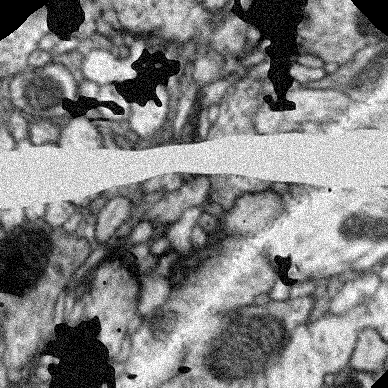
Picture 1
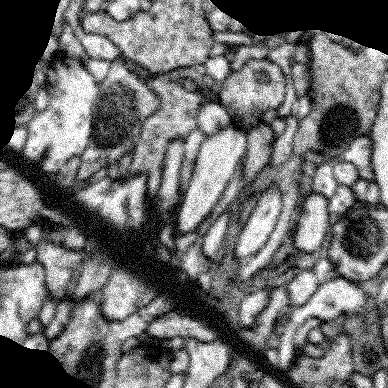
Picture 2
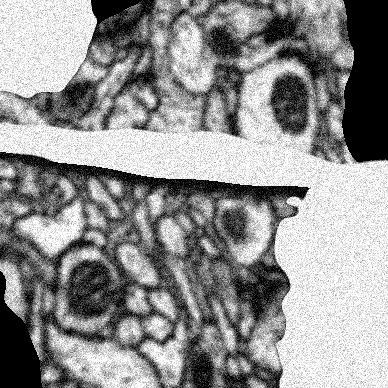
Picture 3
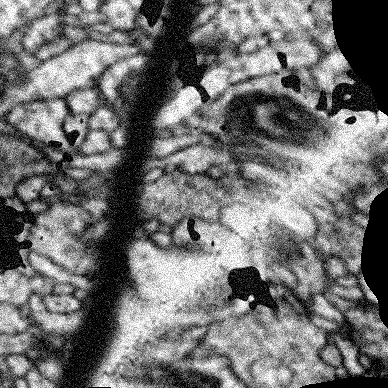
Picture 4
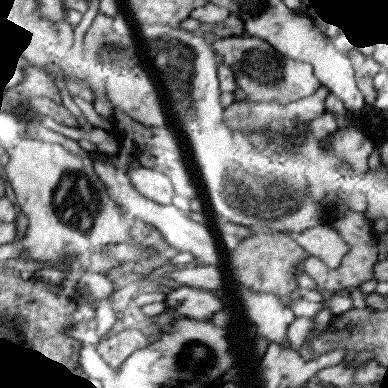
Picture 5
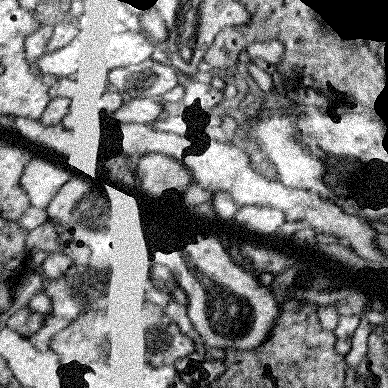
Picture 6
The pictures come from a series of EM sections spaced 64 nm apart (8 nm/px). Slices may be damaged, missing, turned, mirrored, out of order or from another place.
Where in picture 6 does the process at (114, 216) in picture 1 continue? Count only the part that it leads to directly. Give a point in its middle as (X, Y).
(158, 175)

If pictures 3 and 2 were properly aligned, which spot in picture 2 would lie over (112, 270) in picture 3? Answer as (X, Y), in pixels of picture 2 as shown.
(339, 231)

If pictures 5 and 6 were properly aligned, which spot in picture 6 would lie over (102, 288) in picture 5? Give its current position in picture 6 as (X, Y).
(276, 98)

